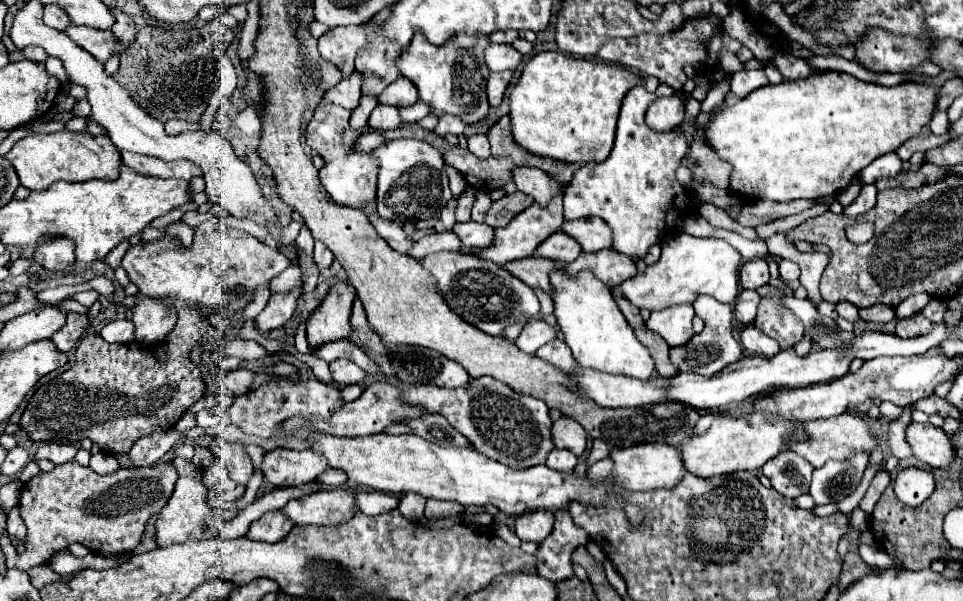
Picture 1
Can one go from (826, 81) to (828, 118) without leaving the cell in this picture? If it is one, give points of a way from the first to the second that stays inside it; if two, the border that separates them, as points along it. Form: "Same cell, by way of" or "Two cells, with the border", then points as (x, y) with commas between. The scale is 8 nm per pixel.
Same cell, by way of (826, 117)

